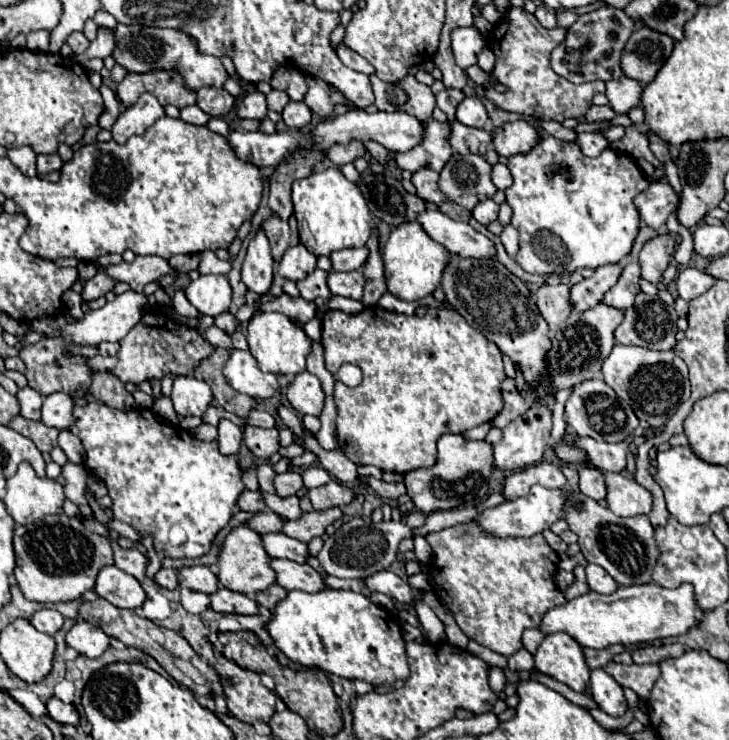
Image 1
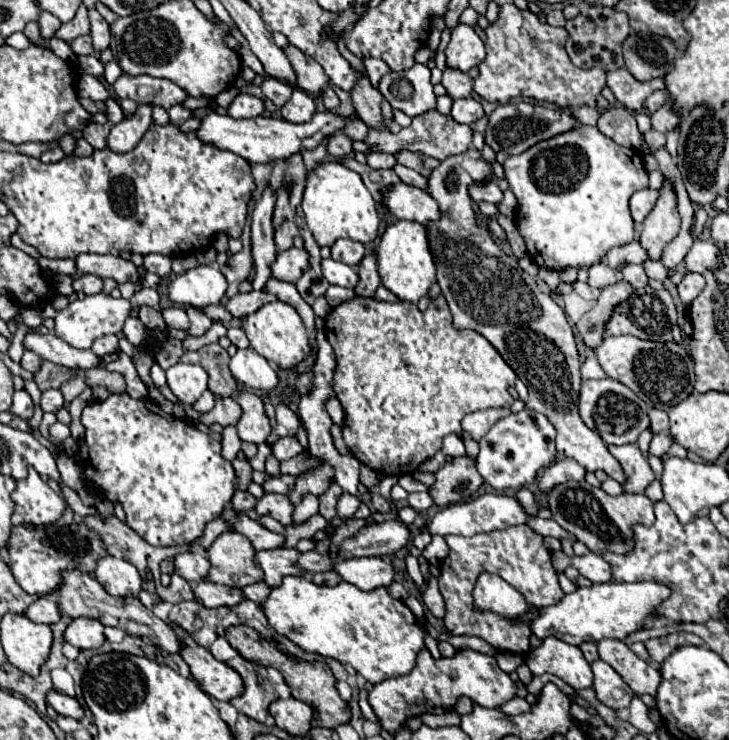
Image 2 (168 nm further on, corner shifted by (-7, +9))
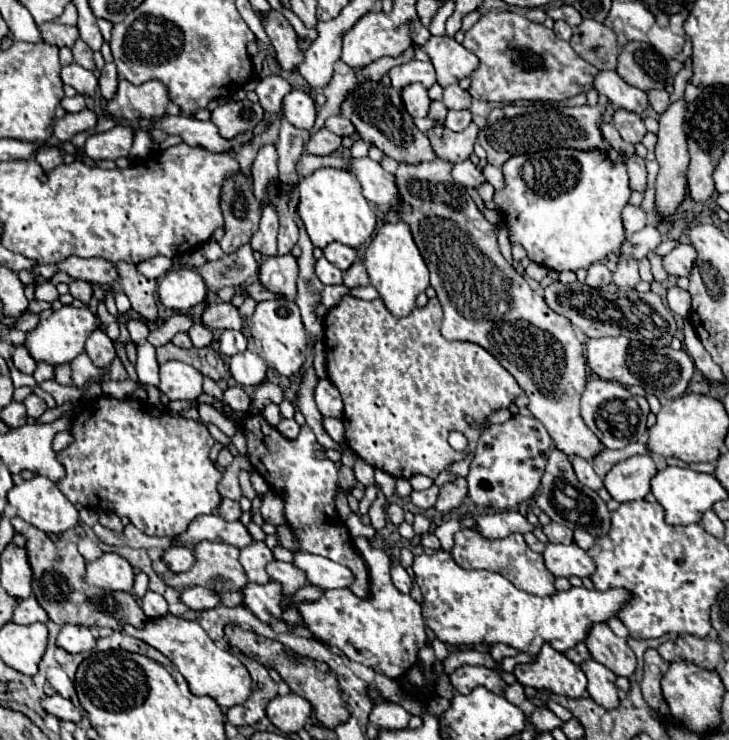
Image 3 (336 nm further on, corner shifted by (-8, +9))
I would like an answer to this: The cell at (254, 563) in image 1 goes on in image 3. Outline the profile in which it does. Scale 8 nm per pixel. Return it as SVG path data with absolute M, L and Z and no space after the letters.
M200 541L196 547L194 547L194 565L184 571L184 573L176 573L176 575L166 575L162 581L168 585L168 587L174 587L178 591L184 591L188 587L206 587L206 589L212 589L216 593L226 593L226 591L240 591L240 587L244 587L244 583L248 583L248 579L244 579L244 569L238 561L238 555L240 551L232 545L226 545L226 543L212 543L212 541Z

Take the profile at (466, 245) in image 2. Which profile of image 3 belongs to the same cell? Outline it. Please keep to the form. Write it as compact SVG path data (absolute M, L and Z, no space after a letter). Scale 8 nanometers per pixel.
M420 161L420 163L398 163L394 173L398 197L402 203L412 207L410 213L394 211L394 215L410 225L416 247L420 249L424 263L430 271L430 285L436 289L436 297L444 309L442 335L448 341L470 341L484 347L490 355L498 359L498 363L518 381L518 385L528 395L528 409L532 415L546 427L552 441L566 455L580 455L584 459L592 459L596 451L600 451L602 443L588 429L588 425L580 417L580 395L586 385L586 363L584 363L584 345L576 337L576 329L568 319L556 315L542 299L542 295L534 293L528 281L518 275L518 271L502 257L496 239L496 225L492 225L482 211L476 207L472 197L456 185L450 177L450 163L436 161Z

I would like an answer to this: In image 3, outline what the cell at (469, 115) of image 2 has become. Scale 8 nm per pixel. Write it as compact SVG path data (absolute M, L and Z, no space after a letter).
M448 111L444 125L446 125L450 131L456 131L456 133L458 133L458 131L464 131L464 127L468 127L470 121L472 121L470 111Z

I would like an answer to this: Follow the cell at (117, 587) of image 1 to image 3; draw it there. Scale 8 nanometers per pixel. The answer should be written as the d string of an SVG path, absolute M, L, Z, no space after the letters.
M104 553L86 565L86 581L102 589L130 591L134 585L134 569L118 553Z

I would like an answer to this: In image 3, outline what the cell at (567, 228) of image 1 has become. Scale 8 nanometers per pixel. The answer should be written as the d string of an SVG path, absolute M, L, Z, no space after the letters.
M550 149L550 151L538 151L536 155L516 155L510 157L504 165L502 165L502 175L504 175L504 187L500 191L494 193L494 203L500 209L500 215L508 227L508 239L512 245L522 245L528 253L528 259L546 267L546 269L554 269L554 271L576 271L576 269L588 269L594 261L602 261L606 259L610 253L618 253L622 243L624 243L624 225L622 225L622 209L630 199L630 187L628 187L628 173L626 167L622 163L612 165L612 161L602 153L602 151L572 151L572 149Z

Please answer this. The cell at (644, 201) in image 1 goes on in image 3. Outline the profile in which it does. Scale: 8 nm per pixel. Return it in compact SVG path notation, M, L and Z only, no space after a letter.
M626 205L624 211L622 211L622 225L626 229L626 235L640 231L646 225L646 213L642 211L642 207Z

